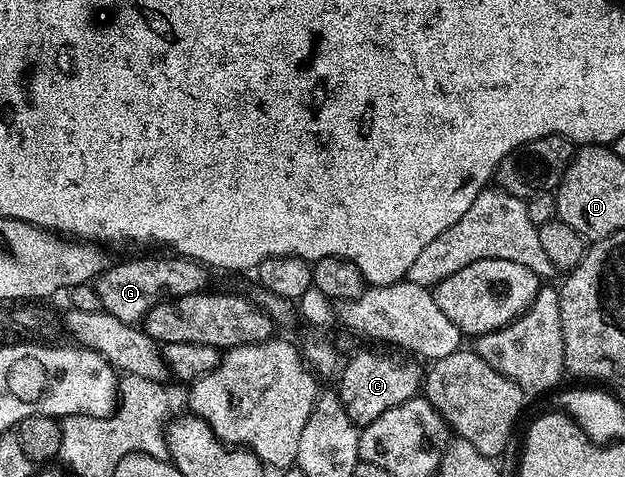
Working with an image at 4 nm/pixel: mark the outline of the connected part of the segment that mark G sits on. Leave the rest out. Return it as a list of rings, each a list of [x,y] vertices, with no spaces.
[[[172,257],[171,260],[133,260],[129,264],[108,267],[98,281],[97,289],[106,311],[121,322],[142,325],[164,302],[193,296],[208,287],[208,269],[197,260]]]

